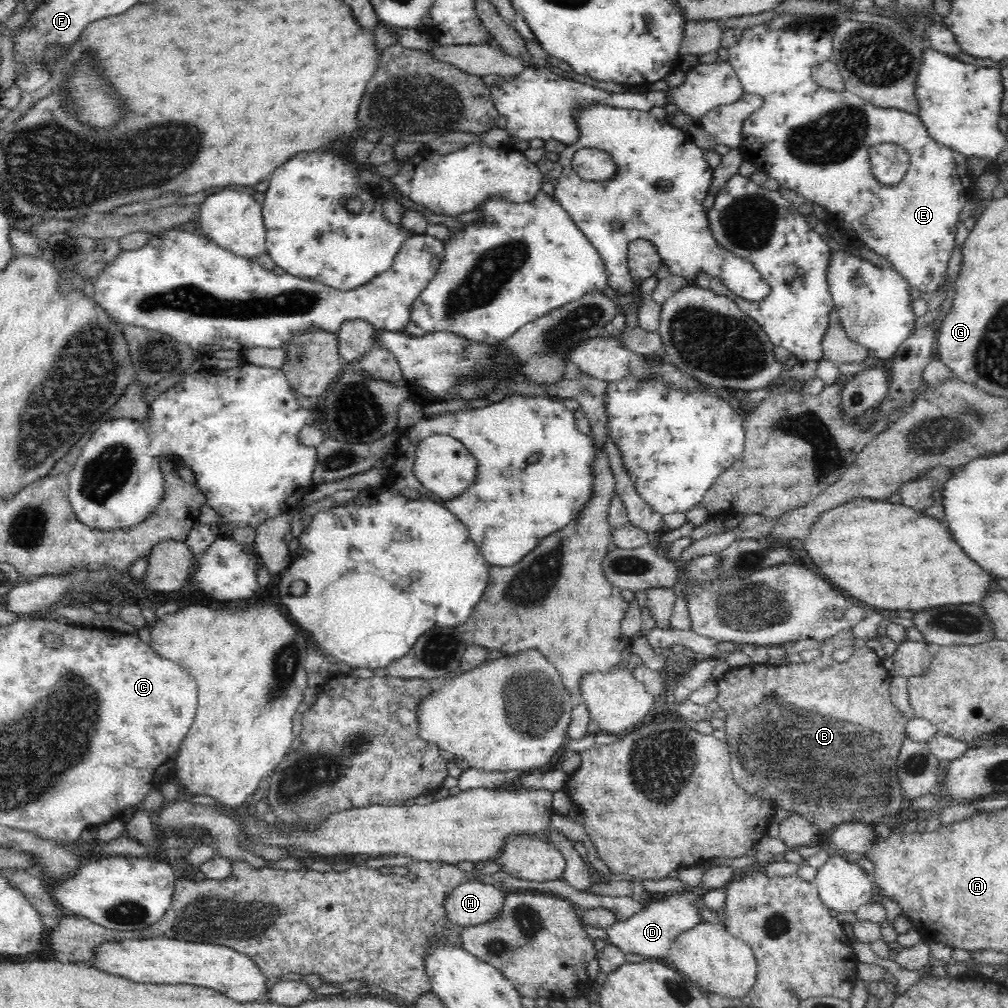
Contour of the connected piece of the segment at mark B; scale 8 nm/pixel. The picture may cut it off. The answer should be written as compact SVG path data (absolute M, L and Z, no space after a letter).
M846 629L840 631L832 638L821 641L821 645L818 648L821 651L820 656L814 657L814 660L803 660L798 664L790 662L787 665L780 666L750 663L740 668L730 667L729 671L724 673L724 678L717 680L718 697L715 702L720 705L720 709L724 710L727 715L724 722L726 730L725 742L730 750L731 771L736 784L760 799L771 800L776 808L782 807L786 811L804 816L821 832L843 823L874 824L879 820L888 820L886 816L882 816L886 812L892 812L892 814L888 814L888 816L896 818L896 820L892 818L892 821L902 821L912 817L910 800L905 798L896 774L897 756L900 754L902 744L908 736L905 728L907 717L891 701L891 679L886 662L878 657L870 647L854 649L852 656L844 662L838 662L832 657L832 653L838 648L844 648L844 646L852 646L854 648L854 642L856 642L856 637L854 637L852 629Z

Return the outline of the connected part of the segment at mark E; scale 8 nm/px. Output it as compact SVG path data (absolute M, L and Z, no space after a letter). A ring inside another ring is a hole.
M819 16L815 22L812 22L807 27L792 23L783 28L772 30L772 28L768 28L768 23L764 23L742 30L742 36L739 42L729 48L728 61L734 67L740 82L743 84L743 91L748 94L762 97L762 99L764 99L764 104L744 121L741 130L742 140L738 146L739 152L744 159L753 162L758 171L765 172L775 179L780 187L793 190L818 206L824 207L826 212L828 212L828 217L836 220L836 224L838 224L840 228L844 228L846 232L849 232L852 236L856 236L860 242L863 242L868 246L871 251L890 261L890 263L892 263L892 268L898 271L898 273L908 281L910 286L918 288L924 296L928 293L934 293L938 290L938 286L946 280L946 268L948 268L948 262L952 256L951 253L955 248L956 224L959 222L960 213L964 210L964 207L968 204L968 200L972 197L970 192L975 190L974 182L976 182L976 178L971 175L969 171L969 158L960 152L956 152L955 150L952 150L947 146L942 146L939 142L932 140L927 128L917 114L910 114L909 112L898 110L897 108L878 108L877 106L874 106L874 104L866 102L862 96L854 95L853 92L846 90L842 92L832 92L826 88L822 88L812 78L814 66L818 66L822 60L832 58L833 26L837 24L838 20L836 20L836 17L834 17L834 19L828 19L828 17ZM882 142L899 144L906 149L910 156L909 168L903 180L894 186L880 184L874 178L871 171L869 148L873 147L874 144L880 144Z

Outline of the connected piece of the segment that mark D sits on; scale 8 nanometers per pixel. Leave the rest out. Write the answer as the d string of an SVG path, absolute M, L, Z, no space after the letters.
M689 890L681 893L672 892L672 895L665 900L647 903L640 912L632 914L630 918L623 921L616 920L614 924L606 928L607 936L626 955L637 954L646 956L647 959L665 961L674 940L682 932L702 923L700 909L698 909L698 904L701 901L702 897L696 896L694 892L689 892Z

